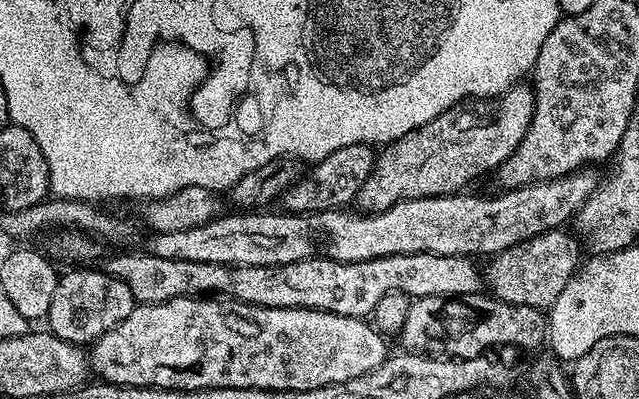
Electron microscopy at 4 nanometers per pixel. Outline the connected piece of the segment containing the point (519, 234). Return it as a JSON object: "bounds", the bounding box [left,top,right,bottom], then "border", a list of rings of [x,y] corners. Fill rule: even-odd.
{"bounds":[144,168,599,266],"border":[[[586,168],[576,170],[575,173],[568,174],[566,178],[552,178],[550,182],[538,182],[531,186],[516,186],[501,192],[505,194],[499,195],[498,198],[480,198],[477,194],[460,192],[431,198],[407,199],[395,204],[391,208],[387,208],[385,211],[377,213],[354,212],[355,214],[352,214],[351,211],[353,210],[349,208],[342,208],[340,210],[314,210],[307,214],[291,214],[288,212],[280,212],[281,214],[261,214],[265,212],[222,213],[220,216],[211,219],[207,224],[199,224],[199,228],[183,228],[183,232],[150,233],[148,235],[150,238],[146,240],[144,249],[150,254],[166,258],[167,260],[191,260],[199,264],[223,264],[224,266],[278,266],[279,264],[295,264],[299,260],[307,260],[308,258],[326,258],[327,260],[339,260],[340,262],[366,262],[367,260],[375,260],[383,256],[399,256],[400,254],[434,254],[435,256],[459,256],[460,258],[478,256],[477,254],[492,256],[494,254],[501,254],[504,250],[511,248],[515,244],[526,242],[535,236],[545,234],[549,230],[564,227],[566,225],[564,222],[568,218],[570,221],[576,215],[577,211],[581,209],[584,202],[595,192],[599,181],[599,174],[596,174],[595,171],[596,169]]]}

